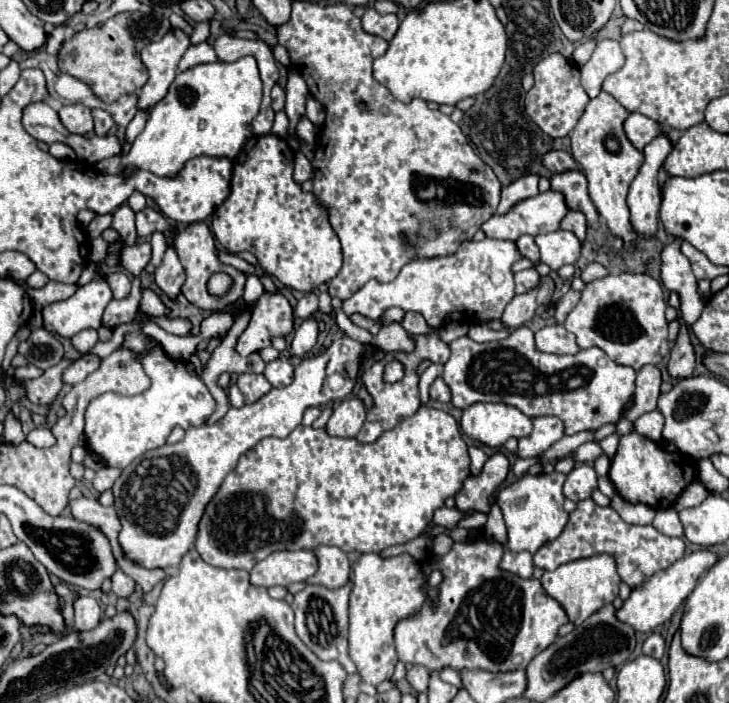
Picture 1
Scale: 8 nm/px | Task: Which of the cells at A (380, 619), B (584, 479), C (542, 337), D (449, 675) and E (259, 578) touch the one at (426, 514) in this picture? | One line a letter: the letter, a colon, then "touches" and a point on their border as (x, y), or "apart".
A: touches (367, 553)
B: apart
C: apart
D: apart
E: touches (277, 551)

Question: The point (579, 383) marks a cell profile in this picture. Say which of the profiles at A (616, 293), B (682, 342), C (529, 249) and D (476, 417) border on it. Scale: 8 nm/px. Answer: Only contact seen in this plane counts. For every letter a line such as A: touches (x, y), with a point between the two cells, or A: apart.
A: touches (609, 356)
B: apart
C: apart
D: touches (502, 403)

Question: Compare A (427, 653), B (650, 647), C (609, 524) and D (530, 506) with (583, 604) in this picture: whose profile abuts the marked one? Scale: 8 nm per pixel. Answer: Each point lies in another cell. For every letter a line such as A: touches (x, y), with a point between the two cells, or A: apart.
A: touches (554, 599)
B: apart
C: touches (588, 557)
D: apart

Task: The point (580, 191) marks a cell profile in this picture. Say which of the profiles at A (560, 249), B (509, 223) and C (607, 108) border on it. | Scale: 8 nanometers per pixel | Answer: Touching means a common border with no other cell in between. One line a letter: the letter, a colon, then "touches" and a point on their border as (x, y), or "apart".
A: apart
B: touches (562, 195)
C: touches (588, 193)

